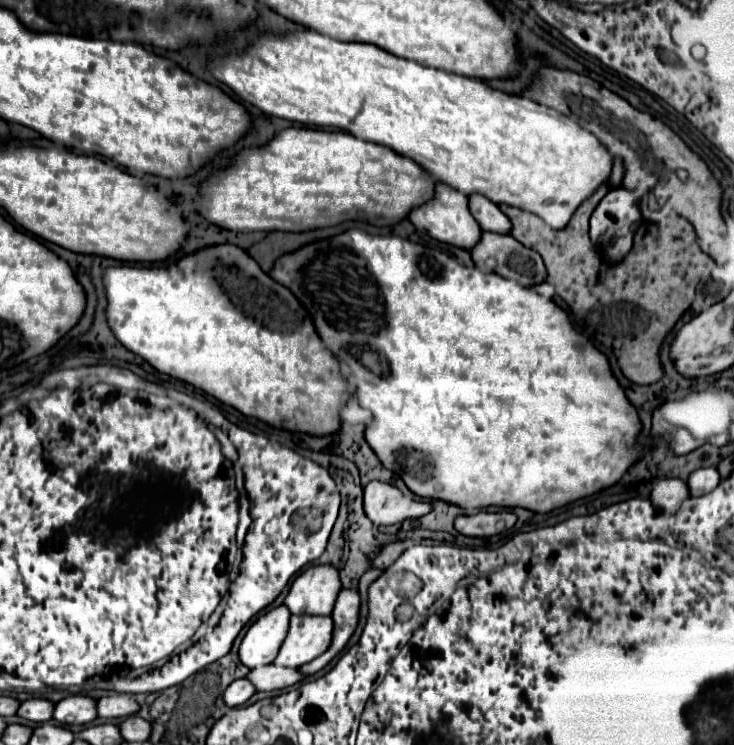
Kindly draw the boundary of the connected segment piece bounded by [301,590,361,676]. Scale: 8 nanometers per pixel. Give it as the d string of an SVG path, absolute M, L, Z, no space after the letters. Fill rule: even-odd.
M341 590L337 604L333 608L333 622L335 622L335 630L333 630L333 642L327 648L325 654L321 654L319 658L315 658L313 662L301 666L301 672L315 674L319 672L323 666L327 666L341 650L343 646L349 642L349 638L353 636L357 624L359 624L359 608L361 608L361 596L359 590Z

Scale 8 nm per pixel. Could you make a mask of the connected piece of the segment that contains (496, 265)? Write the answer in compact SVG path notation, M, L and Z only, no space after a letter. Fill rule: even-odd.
M483 232L479 244L471 250L471 258L475 262L475 266L481 270L481 272L495 272L503 278L509 278L509 280L515 280L517 284L521 286L537 286L541 284L545 278L547 278L547 270L545 270L545 264L541 260L541 256L531 250L531 248L525 248L519 240L515 240L513 236L505 236L505 234L493 234L493 232Z

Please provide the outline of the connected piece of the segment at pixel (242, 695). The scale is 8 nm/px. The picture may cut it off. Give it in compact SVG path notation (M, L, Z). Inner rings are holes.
M247 678L235 680L235 682L231 682L229 688L225 690L225 704L231 706L231 708L241 706L241 704L245 704L253 694L255 694L255 686L253 686Z

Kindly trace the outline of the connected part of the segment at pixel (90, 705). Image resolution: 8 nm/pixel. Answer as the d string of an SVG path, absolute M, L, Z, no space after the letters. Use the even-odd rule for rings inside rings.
M71 694L55 706L53 718L59 724L89 724L97 718L95 704L97 704L97 700L93 700L89 696Z

